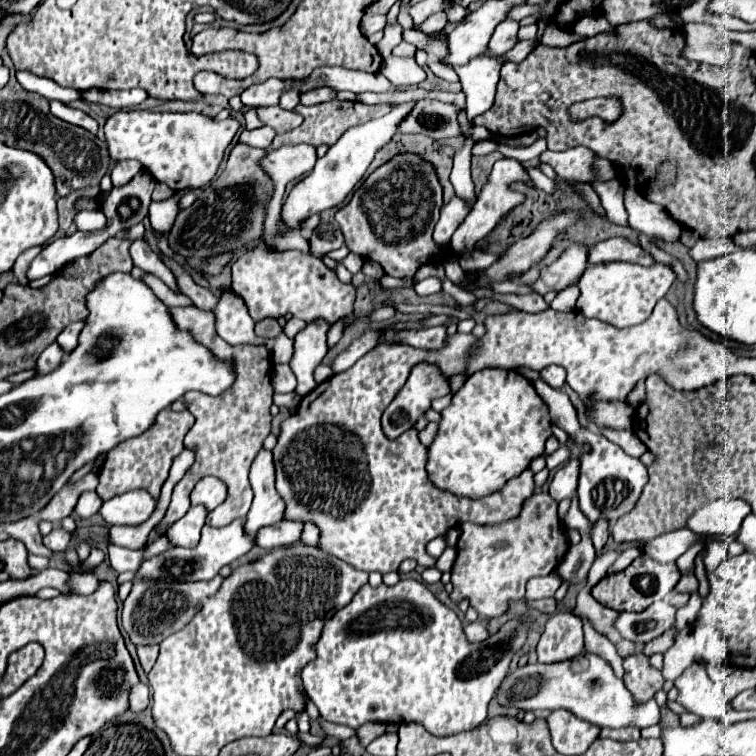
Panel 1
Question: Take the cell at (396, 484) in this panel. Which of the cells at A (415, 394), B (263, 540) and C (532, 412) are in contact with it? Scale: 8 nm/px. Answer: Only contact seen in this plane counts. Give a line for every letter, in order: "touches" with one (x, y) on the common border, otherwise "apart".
A: touches (398, 391)
B: touches (295, 520)
C: touches (464, 496)

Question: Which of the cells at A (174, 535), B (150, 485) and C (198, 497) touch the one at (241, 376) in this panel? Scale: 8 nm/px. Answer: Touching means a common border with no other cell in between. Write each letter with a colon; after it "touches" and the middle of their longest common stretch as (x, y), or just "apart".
A: touches (176, 520)
B: touches (190, 426)
C: touches (220, 481)

